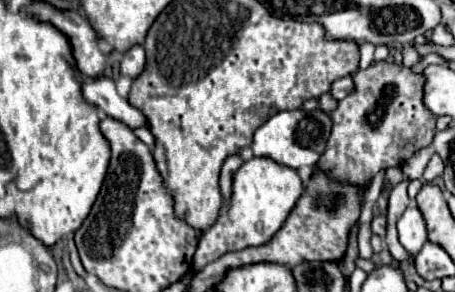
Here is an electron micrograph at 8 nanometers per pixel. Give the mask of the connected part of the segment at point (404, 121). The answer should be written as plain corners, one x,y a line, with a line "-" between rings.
379,60
365,70
353,72
353,90
347,98
337,102
337,108
329,114
333,128
321,154
319,162
315,164
315,172
323,172
327,178
337,180
341,184
359,186
361,192
367,192
371,186
373,176
379,170
387,168
401,168
413,154
417,154
423,146
429,146
437,134
435,114
423,104
425,96
425,76
421,72
413,72
411,68
387,60

